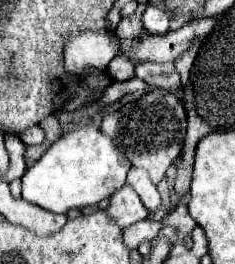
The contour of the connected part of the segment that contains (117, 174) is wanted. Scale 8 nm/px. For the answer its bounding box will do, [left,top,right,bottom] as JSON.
[22,124,132,214]

